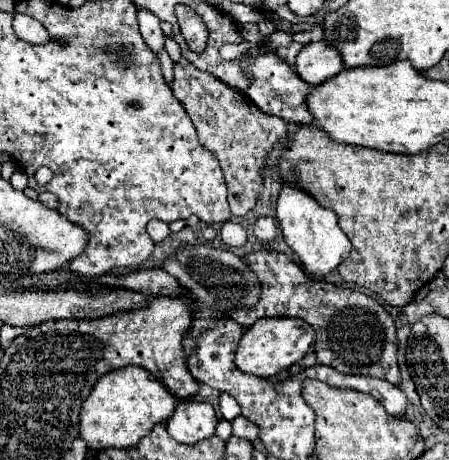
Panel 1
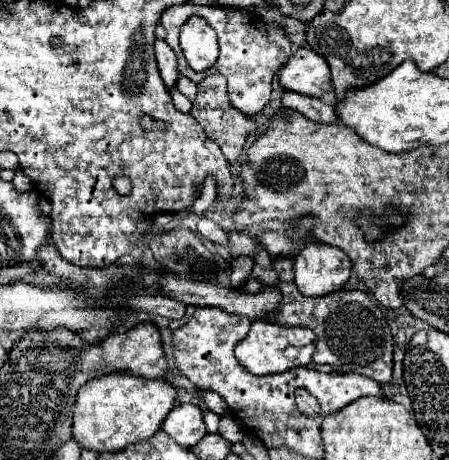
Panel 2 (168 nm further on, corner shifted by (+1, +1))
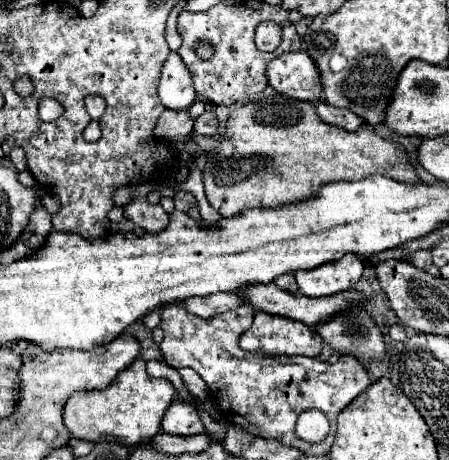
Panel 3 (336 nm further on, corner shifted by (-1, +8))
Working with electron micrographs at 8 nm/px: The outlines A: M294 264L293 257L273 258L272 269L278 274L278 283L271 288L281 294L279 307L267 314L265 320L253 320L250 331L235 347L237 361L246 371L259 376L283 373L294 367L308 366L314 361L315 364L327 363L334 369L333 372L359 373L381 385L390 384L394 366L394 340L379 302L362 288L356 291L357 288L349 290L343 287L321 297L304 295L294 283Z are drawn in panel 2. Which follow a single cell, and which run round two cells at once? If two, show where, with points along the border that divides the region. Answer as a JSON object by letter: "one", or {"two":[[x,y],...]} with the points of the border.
{"A":{"two":[[265,320],[277,321],[284,325],[307,326],[316,338],[312,360]]}}

